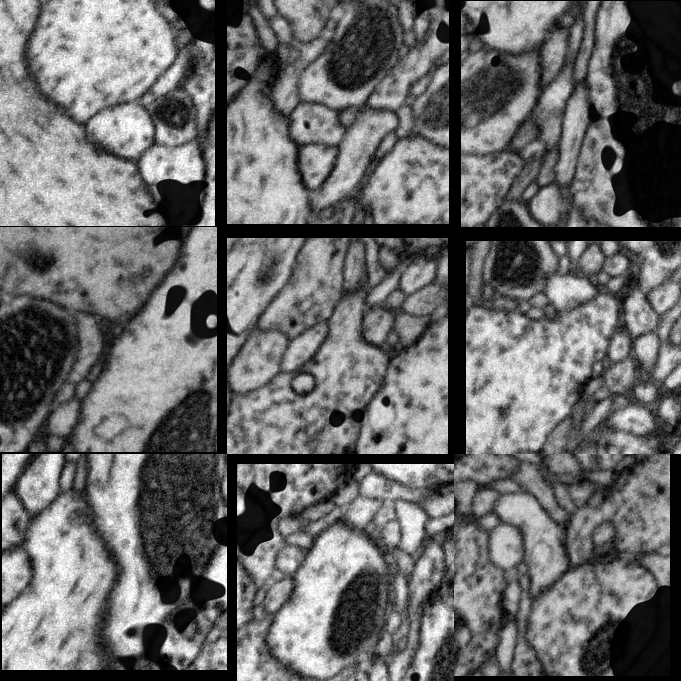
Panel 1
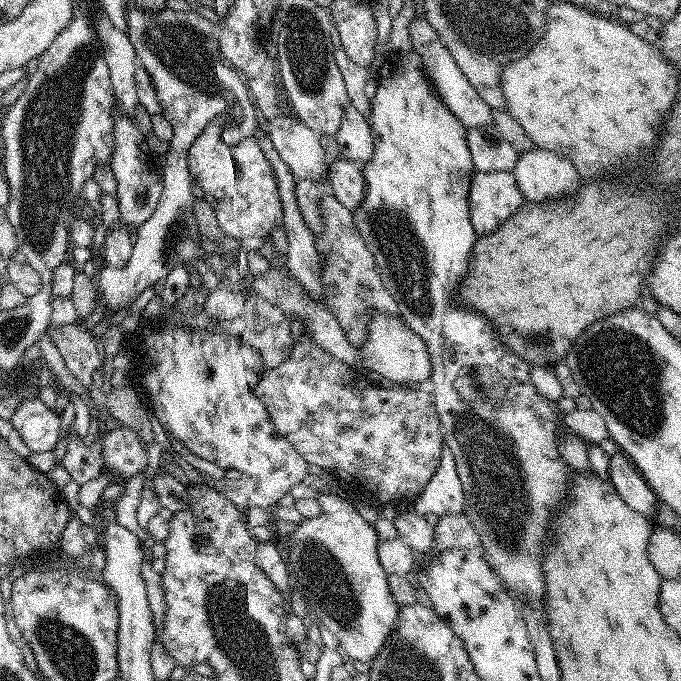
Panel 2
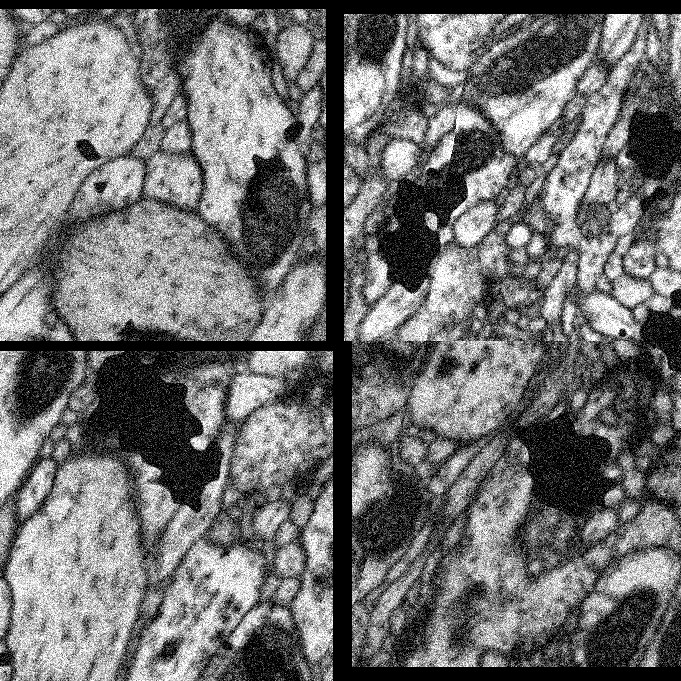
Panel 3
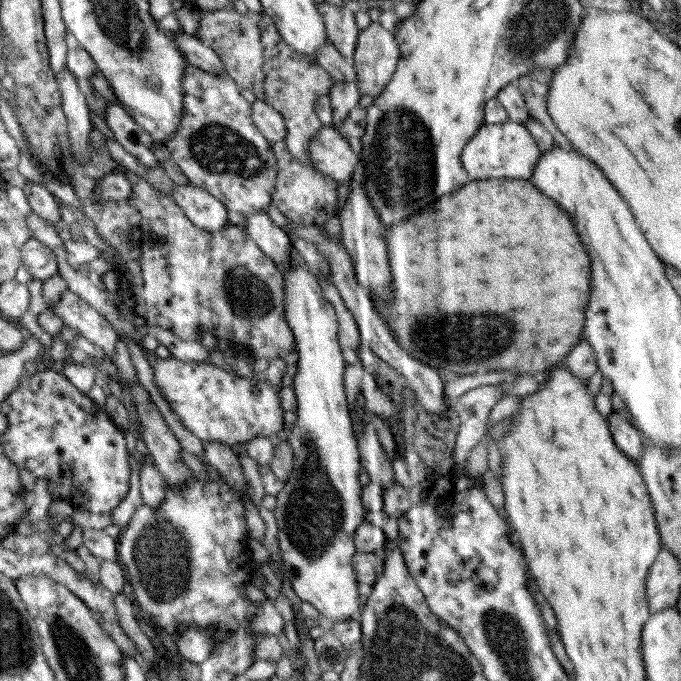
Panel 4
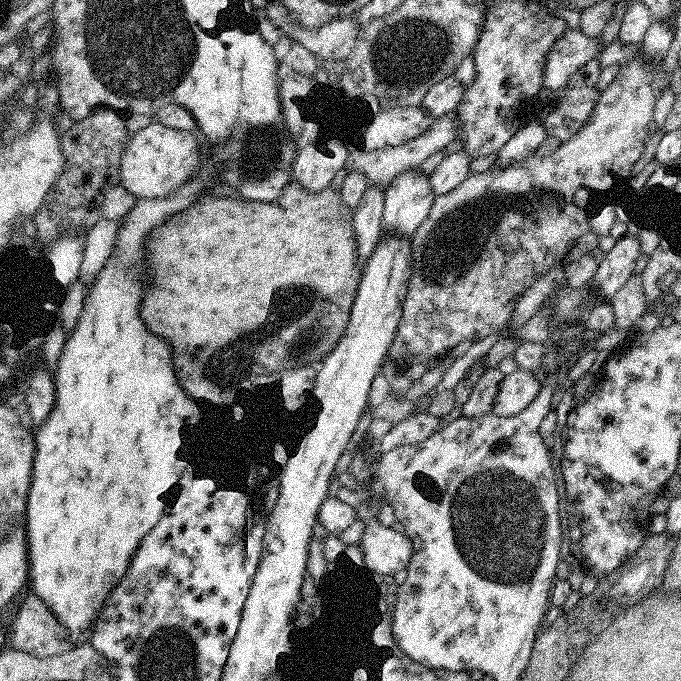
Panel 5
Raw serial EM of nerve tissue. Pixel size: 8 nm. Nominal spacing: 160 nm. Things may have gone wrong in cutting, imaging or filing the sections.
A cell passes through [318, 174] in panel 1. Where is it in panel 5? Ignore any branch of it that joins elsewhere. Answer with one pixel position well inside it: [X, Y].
[394, 128]

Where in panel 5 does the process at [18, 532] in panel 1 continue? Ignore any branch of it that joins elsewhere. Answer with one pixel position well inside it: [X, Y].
[39, 632]

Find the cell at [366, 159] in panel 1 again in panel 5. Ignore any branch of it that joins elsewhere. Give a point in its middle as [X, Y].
[446, 97]

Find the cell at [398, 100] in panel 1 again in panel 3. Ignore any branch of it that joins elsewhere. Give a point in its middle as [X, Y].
[460, 23]

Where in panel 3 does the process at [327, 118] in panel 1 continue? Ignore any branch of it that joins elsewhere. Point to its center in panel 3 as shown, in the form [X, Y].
[311, 107]

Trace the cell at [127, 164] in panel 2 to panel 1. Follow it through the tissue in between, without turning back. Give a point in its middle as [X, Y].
[546, 207]

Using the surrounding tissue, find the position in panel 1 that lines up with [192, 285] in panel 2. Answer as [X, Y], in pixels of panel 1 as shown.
[491, 317]

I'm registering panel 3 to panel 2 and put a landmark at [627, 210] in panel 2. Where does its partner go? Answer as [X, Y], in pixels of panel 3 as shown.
[33, 206]

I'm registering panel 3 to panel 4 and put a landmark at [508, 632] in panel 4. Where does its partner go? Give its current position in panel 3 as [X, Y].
[157, 665]

